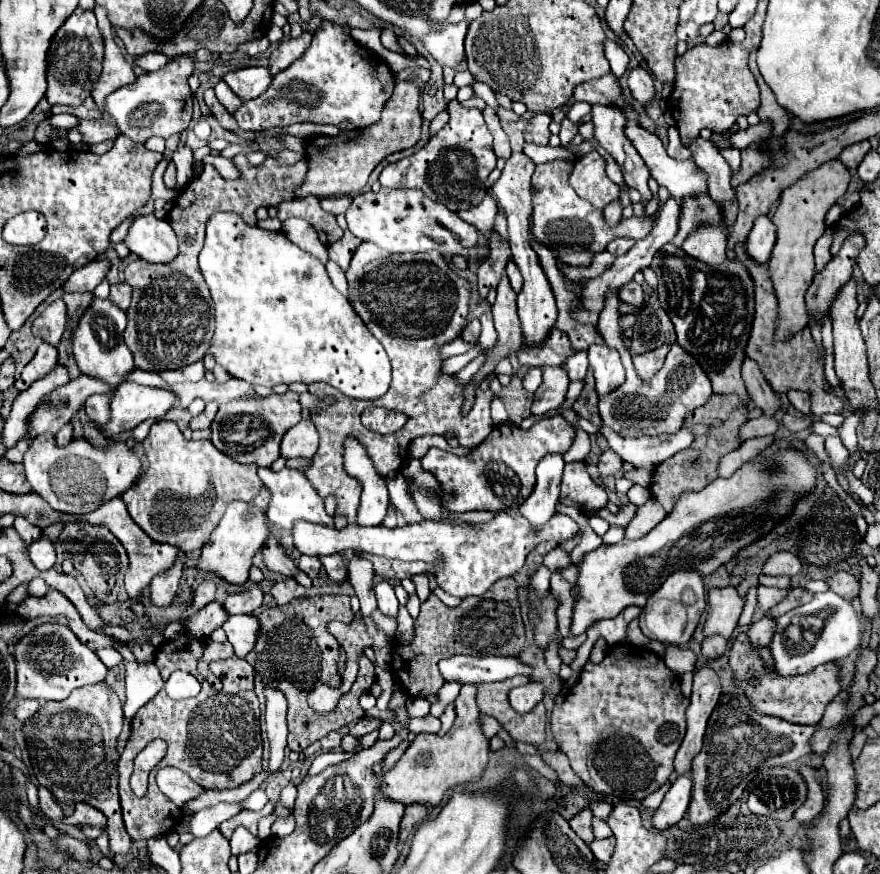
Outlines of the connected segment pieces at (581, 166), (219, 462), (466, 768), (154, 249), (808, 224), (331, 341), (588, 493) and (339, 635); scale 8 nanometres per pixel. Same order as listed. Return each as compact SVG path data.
M591 152L579 160L573 160L569 174L569 184L577 196L593 204L593 208L603 210L607 204L619 198L619 186L613 184L605 172L605 160L599 152Z
M155 422L143 440L149 468L121 498L139 528L155 542L179 546L183 552L199 550L233 500L255 498L263 482L255 466L243 466L219 452L211 440L185 440L175 422Z
M463 684L455 700L457 718L445 736L437 734L417 734L407 754L389 770L383 778L383 794L387 798L407 804L429 804L439 806L445 792L461 782L473 782L481 776L487 766L489 738L481 728L481 708L477 704L477 684Z
M153 214L139 216L131 224L125 244L133 254L153 264L171 262L171 258L179 254L179 242L173 228L167 220L159 220Z
M831 160L819 166L817 170L811 170L811 174L799 178L793 186L783 190L779 198L777 212L771 218L773 224L777 226L777 244L769 260L769 274L775 286L775 294L779 298L779 322L775 332L775 338L779 340L799 332L799 328L805 328L807 324L809 314L805 306L805 292L815 274L813 246L817 238L825 232L823 220L827 210L845 194L849 178L851 174L847 166L843 166L841 160Z
M215 212L209 220L207 220L207 234L205 234L205 246L199 254L199 266L201 272L205 276L205 282L211 290L211 298L215 304L215 334L211 338L209 350L207 354L215 358L215 362L227 370L229 376L251 382L253 386L261 384L261 386L277 386L277 384L291 384L291 382L303 382L303 384L313 384L313 382L327 382L333 388L337 388L339 392L343 392L349 398L359 398L359 400L377 400L381 398L387 390L389 390L389 382L391 382L391 364L389 358L383 350L383 346L373 338L373 334L367 330L365 322L355 314L353 306L349 304L349 300L335 290L325 264L321 260L317 260L315 256L311 256L309 252L301 250L299 246L295 246L283 232L269 232L263 230L259 226L249 226L243 222L243 218L235 212Z
M583 462L565 464L565 476L561 480L561 504L577 506L579 510L599 510L609 504L607 492L597 486L585 470Z
M335 620L327 626L327 630L337 638L337 642L341 644L341 648L347 654L345 672L343 672L343 686L335 688L337 696L341 696L353 686L355 676L357 676L357 658L359 658L359 654L363 652L365 646L371 646L371 640L367 638L367 632L363 630L363 620L351 622L351 624Z

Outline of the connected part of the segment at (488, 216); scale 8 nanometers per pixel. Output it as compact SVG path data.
M485 196L485 200L479 206L471 208L467 212L457 212L457 214L461 220L473 224L483 236L491 238L495 234L493 228L495 228L495 218L497 218L497 204L495 204L493 196Z

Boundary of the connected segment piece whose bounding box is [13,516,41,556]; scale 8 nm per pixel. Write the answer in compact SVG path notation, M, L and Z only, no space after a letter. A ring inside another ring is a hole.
M17 516L15 518L15 524L13 524L13 528L17 530L17 534L21 536L21 540L23 540L23 554L25 556L29 556L29 546L35 542L35 540L39 540L39 536L41 536L41 528L39 526L33 526L27 518L23 518L23 516Z

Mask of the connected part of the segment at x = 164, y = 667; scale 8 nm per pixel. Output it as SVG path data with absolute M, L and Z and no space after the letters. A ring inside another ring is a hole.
M181 634L177 640L165 642L155 656L163 680L179 668L197 676L197 663L203 655L203 640L191 634Z

